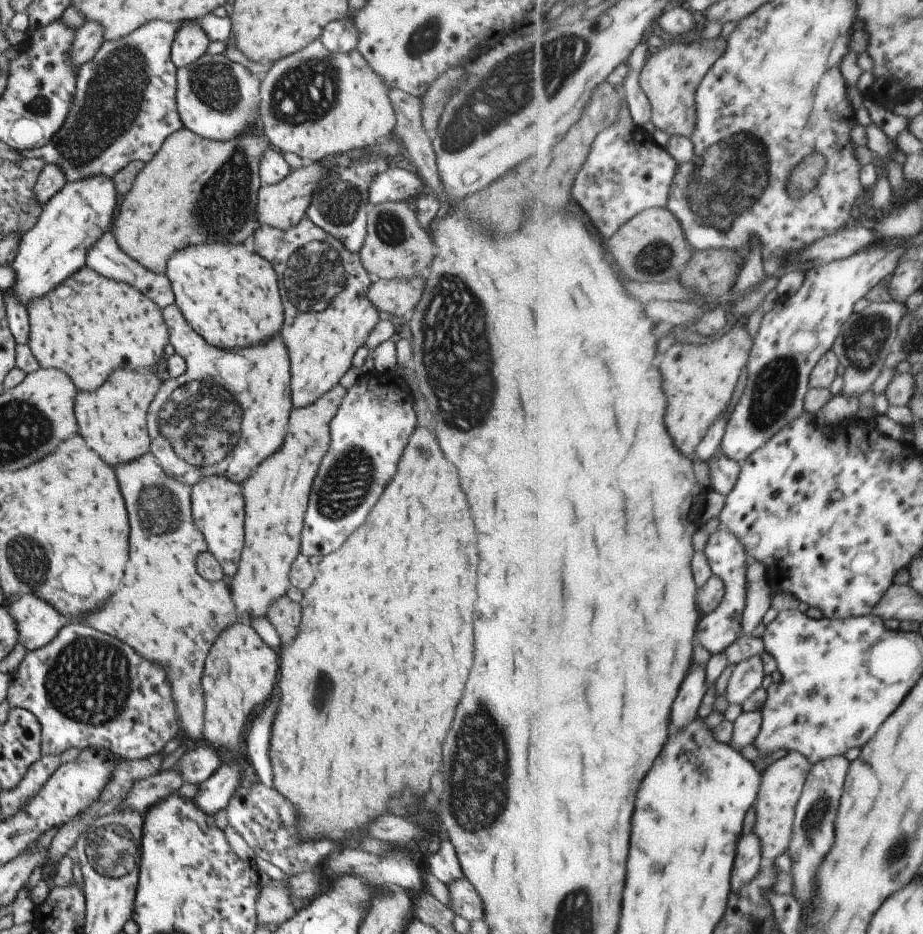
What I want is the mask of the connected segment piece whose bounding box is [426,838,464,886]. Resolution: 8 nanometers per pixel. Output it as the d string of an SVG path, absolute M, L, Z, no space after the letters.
M447 838L440 840L437 851L431 856L426 856L426 859L428 860L429 870L445 886L451 881L464 877L453 845Z

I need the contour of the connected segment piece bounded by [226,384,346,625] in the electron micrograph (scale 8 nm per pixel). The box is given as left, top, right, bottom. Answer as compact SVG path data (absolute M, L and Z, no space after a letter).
M337 384L322 394L317 400L310 402L303 408L292 409L288 416L288 427L281 450L276 450L271 457L261 461L255 470L240 484L242 497L244 500L244 545L240 554L235 574L231 577L231 582L227 582L236 614L239 614L239 622L247 622L250 625L251 617L263 617L271 604L279 597L285 596L289 590L289 568L291 563L300 553L300 532L304 512L308 503L309 493L317 464L321 456L327 452L329 438L329 423L331 417L337 412L346 390Z

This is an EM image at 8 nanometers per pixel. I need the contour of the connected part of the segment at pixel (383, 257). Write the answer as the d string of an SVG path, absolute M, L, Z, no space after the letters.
M389 201L371 206L366 214L366 233L363 244L357 251L361 264L372 279L408 279L419 274L425 274L425 266L429 266L433 258L433 242L417 222L416 214L410 202Z

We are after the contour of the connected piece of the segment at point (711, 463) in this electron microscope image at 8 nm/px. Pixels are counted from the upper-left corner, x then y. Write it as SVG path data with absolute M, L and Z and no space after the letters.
M721 449L707 462L710 485L713 490L727 496L736 488L742 469L741 463L729 458Z

